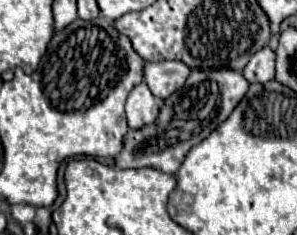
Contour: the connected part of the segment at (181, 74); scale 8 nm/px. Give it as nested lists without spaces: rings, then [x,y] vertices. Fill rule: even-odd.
[[[182,61],[144,63],[144,81],[158,99],[166,99],[174,89],[180,89],[188,75],[190,67],[182,65]]]

